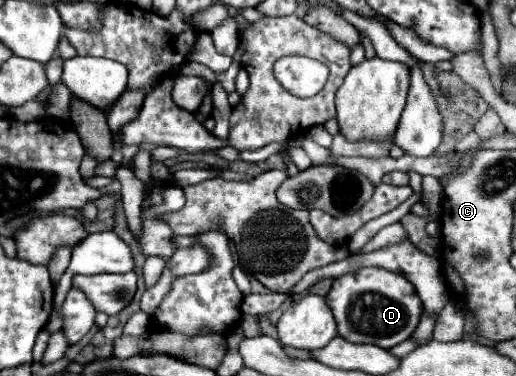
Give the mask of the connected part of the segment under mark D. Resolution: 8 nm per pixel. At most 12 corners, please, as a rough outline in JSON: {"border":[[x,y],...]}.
{"border":[[382,267],[336,277],[338,335],[382,349],[406,341],[422,305]]}

